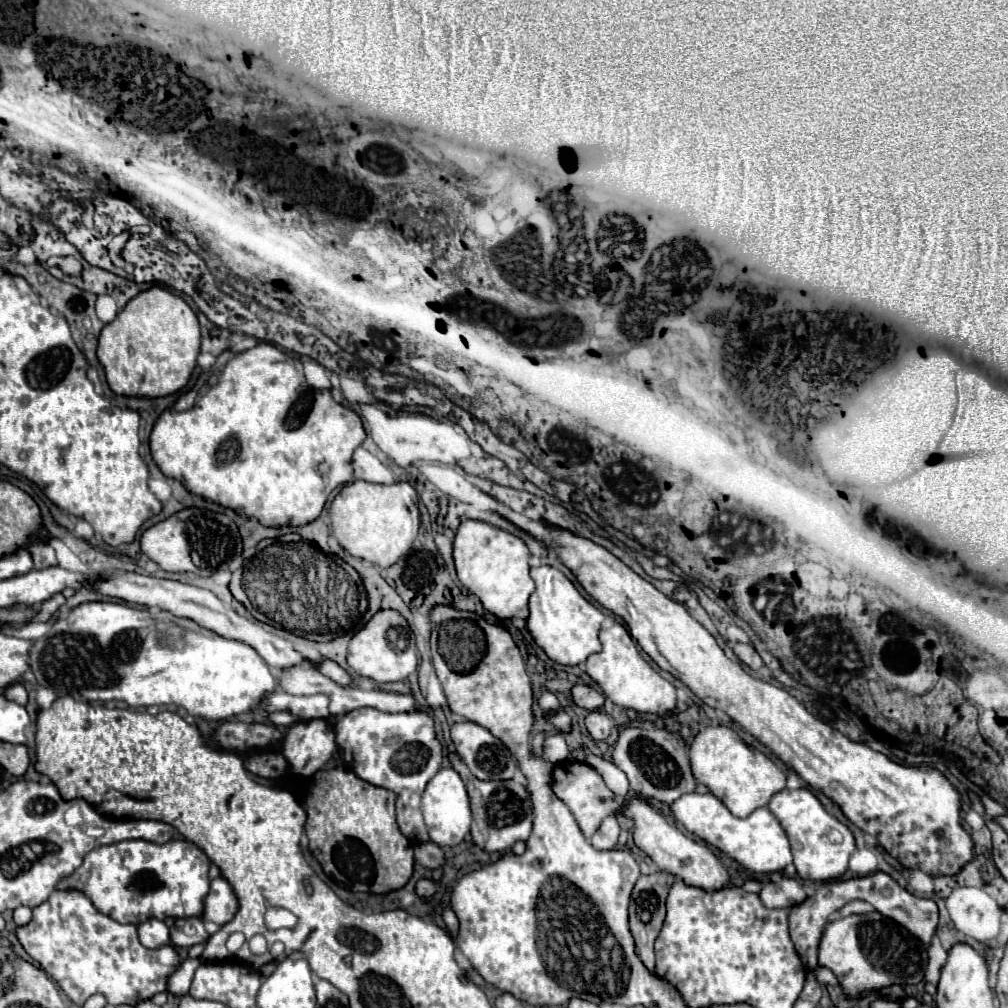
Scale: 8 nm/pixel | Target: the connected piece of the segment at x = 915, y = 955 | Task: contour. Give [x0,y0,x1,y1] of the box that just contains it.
[818,911,928,997]

